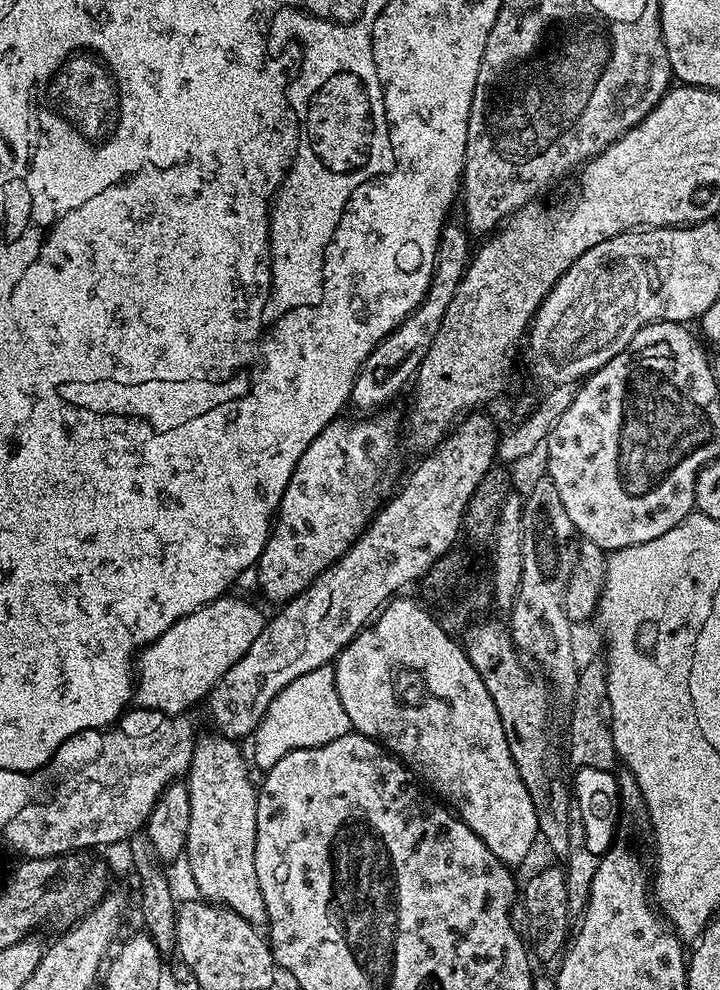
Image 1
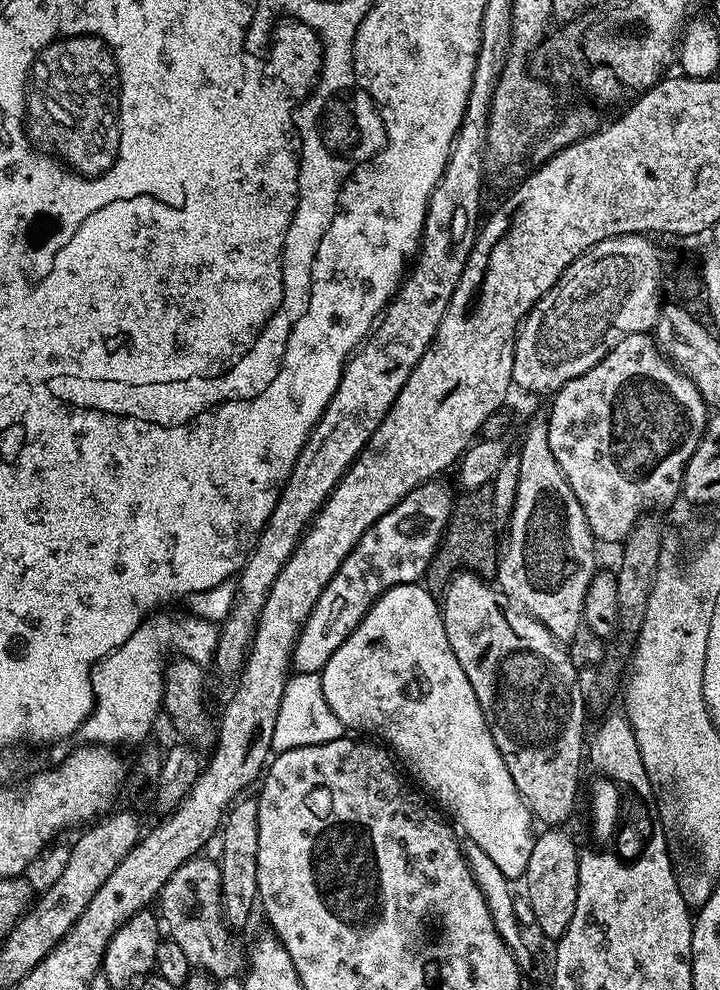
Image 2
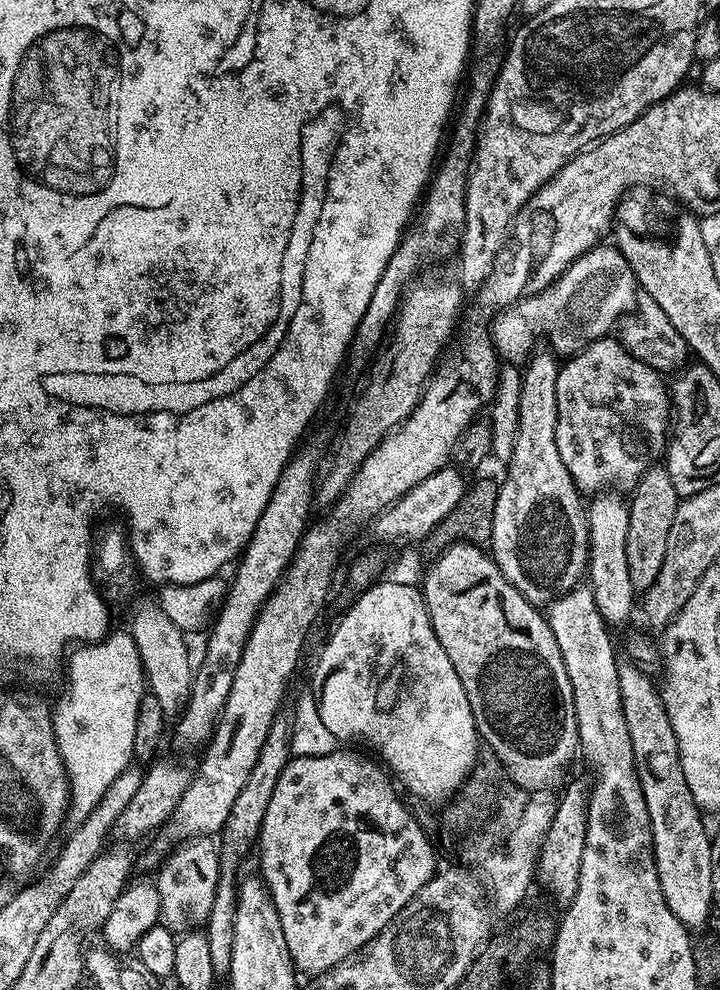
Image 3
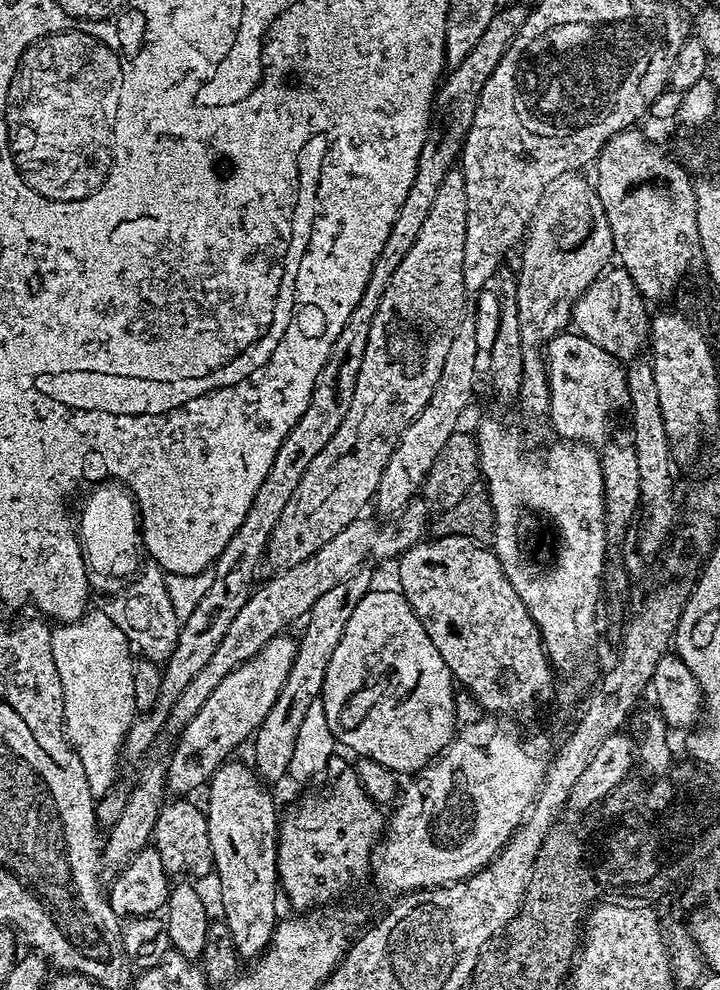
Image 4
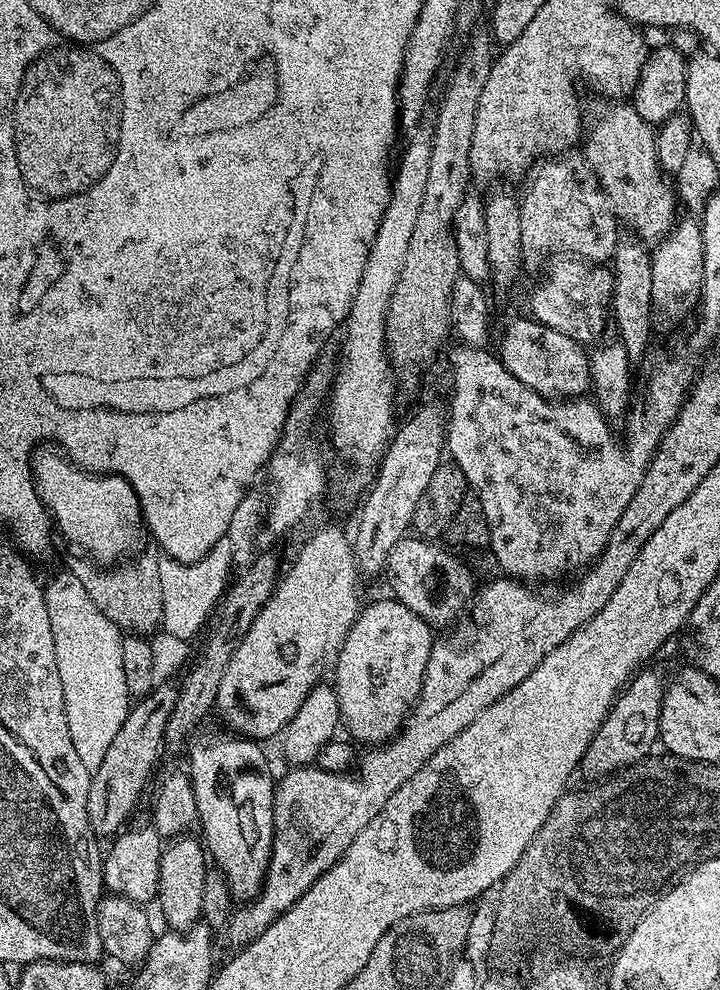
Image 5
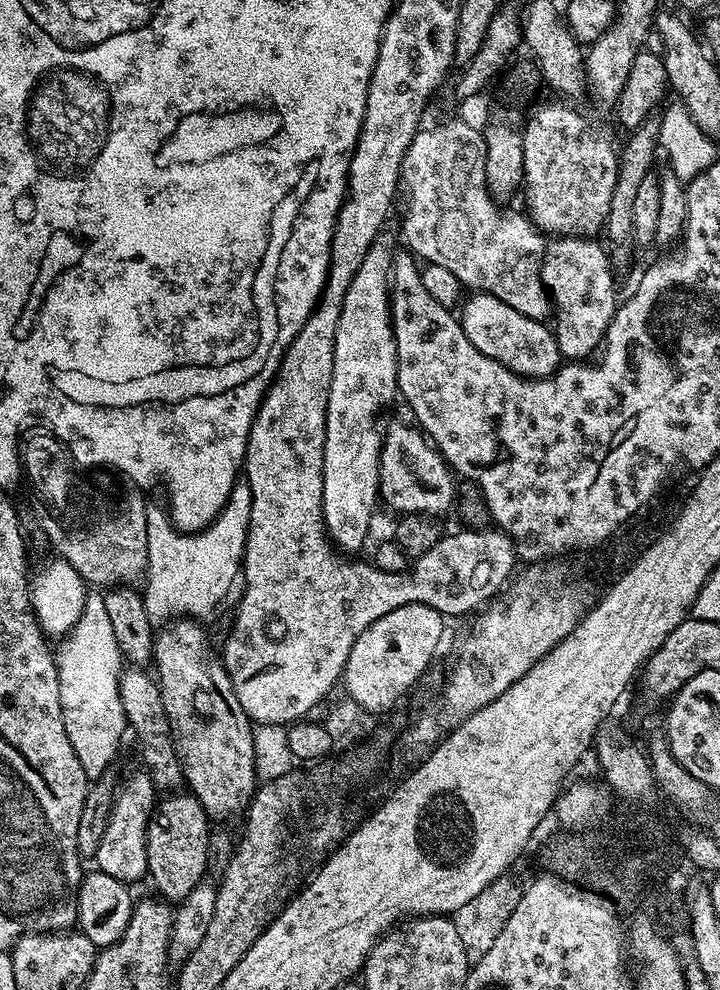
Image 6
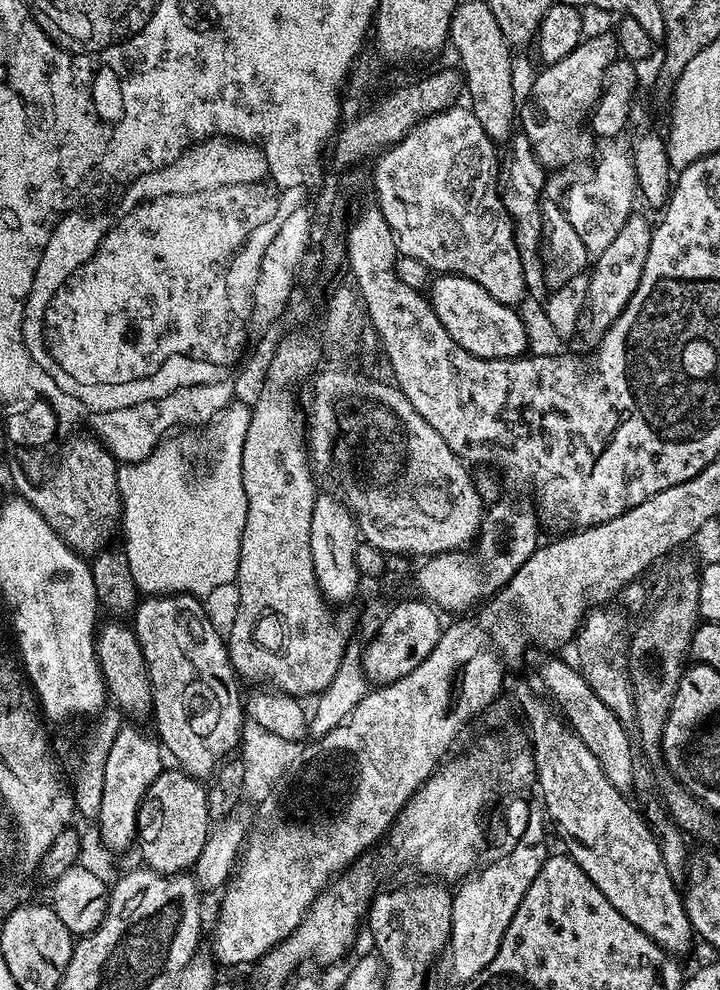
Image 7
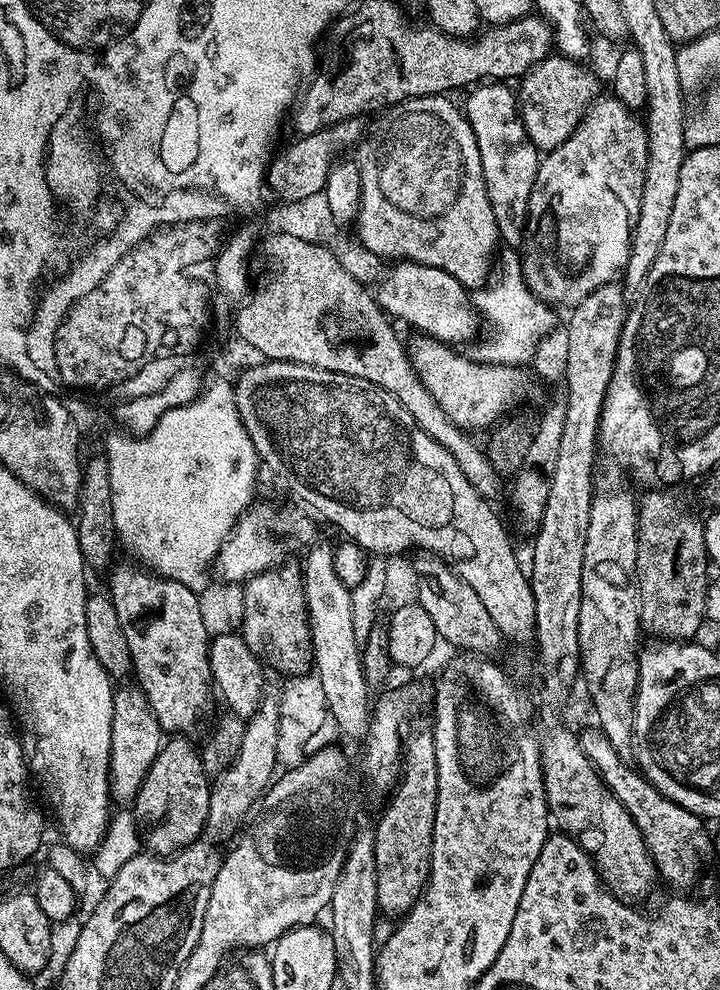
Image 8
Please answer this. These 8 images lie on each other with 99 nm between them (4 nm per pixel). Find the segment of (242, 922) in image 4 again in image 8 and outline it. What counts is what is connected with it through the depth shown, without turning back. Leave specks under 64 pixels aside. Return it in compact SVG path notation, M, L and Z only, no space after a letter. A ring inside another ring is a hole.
M131 563L111 569L112 577L108 580L106 592L112 597L114 610L118 610L118 622L122 622L122 634L126 634L126 646L130 646L134 680L146 694L150 710L154 710L154 718L158 718L161 729L168 734L188 734L203 718L208 703L214 697L211 668L208 665L210 637L202 624L199 595L182 582L168 580L145 570L139 563Z

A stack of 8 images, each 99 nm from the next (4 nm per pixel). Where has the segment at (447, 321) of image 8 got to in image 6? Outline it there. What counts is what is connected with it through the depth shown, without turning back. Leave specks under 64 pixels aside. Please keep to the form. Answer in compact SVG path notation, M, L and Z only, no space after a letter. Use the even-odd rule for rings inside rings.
M473 291L469 296L472 297L469 300L467 297L459 309L458 319L468 341L482 350L482 354L494 358L510 371L529 378L550 376L560 367L562 355L558 342L553 329L545 321L518 314L514 306L506 306L506 302L488 292Z

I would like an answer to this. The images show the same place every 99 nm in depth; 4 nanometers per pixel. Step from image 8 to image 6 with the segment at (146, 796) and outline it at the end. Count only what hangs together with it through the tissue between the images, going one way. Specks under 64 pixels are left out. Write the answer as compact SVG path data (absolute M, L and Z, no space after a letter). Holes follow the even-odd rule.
M176 792L167 796L170 797L159 803L147 828L148 876L161 899L178 904L207 875L206 848L211 825L207 812L191 793Z

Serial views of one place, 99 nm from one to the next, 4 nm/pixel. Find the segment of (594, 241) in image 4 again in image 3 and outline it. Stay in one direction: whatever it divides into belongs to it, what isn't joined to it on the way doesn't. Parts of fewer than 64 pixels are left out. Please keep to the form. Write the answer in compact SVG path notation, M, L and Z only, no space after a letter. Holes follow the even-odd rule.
M551 351L539 352L527 361L528 369L525 367L522 372L518 436L513 456L506 463L508 473L499 481L498 502L494 502L490 555L498 570L531 604L547 606L585 579L588 513L582 494L570 478L570 470L562 462L562 454L558 454L556 383L560 364Z

